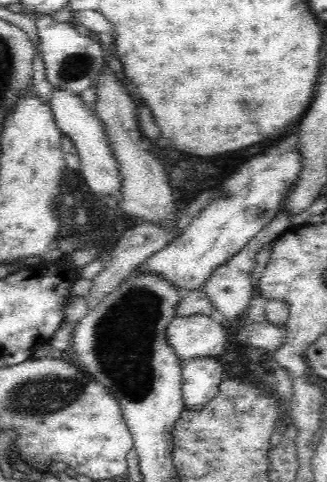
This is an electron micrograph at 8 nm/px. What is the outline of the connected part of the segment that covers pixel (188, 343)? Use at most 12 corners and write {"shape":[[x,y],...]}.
{"shape":[[197,314],[168,325],[168,344],[183,362],[224,352],[229,329]]}

